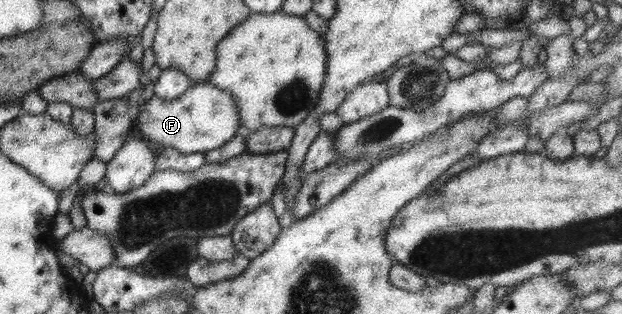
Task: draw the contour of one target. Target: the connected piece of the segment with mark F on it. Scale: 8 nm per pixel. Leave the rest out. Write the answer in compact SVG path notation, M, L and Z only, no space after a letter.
M208 82L198 83L193 88L188 88L176 100L160 100L158 96L153 94L146 105L135 109L135 111L137 122L134 124L132 131L140 131L142 137L146 138L146 141L152 142L154 146L160 146L160 148L171 146L182 154L195 154L198 152L206 154L220 148L241 132L240 111L238 111L236 99L232 97L232 94L222 91Z

